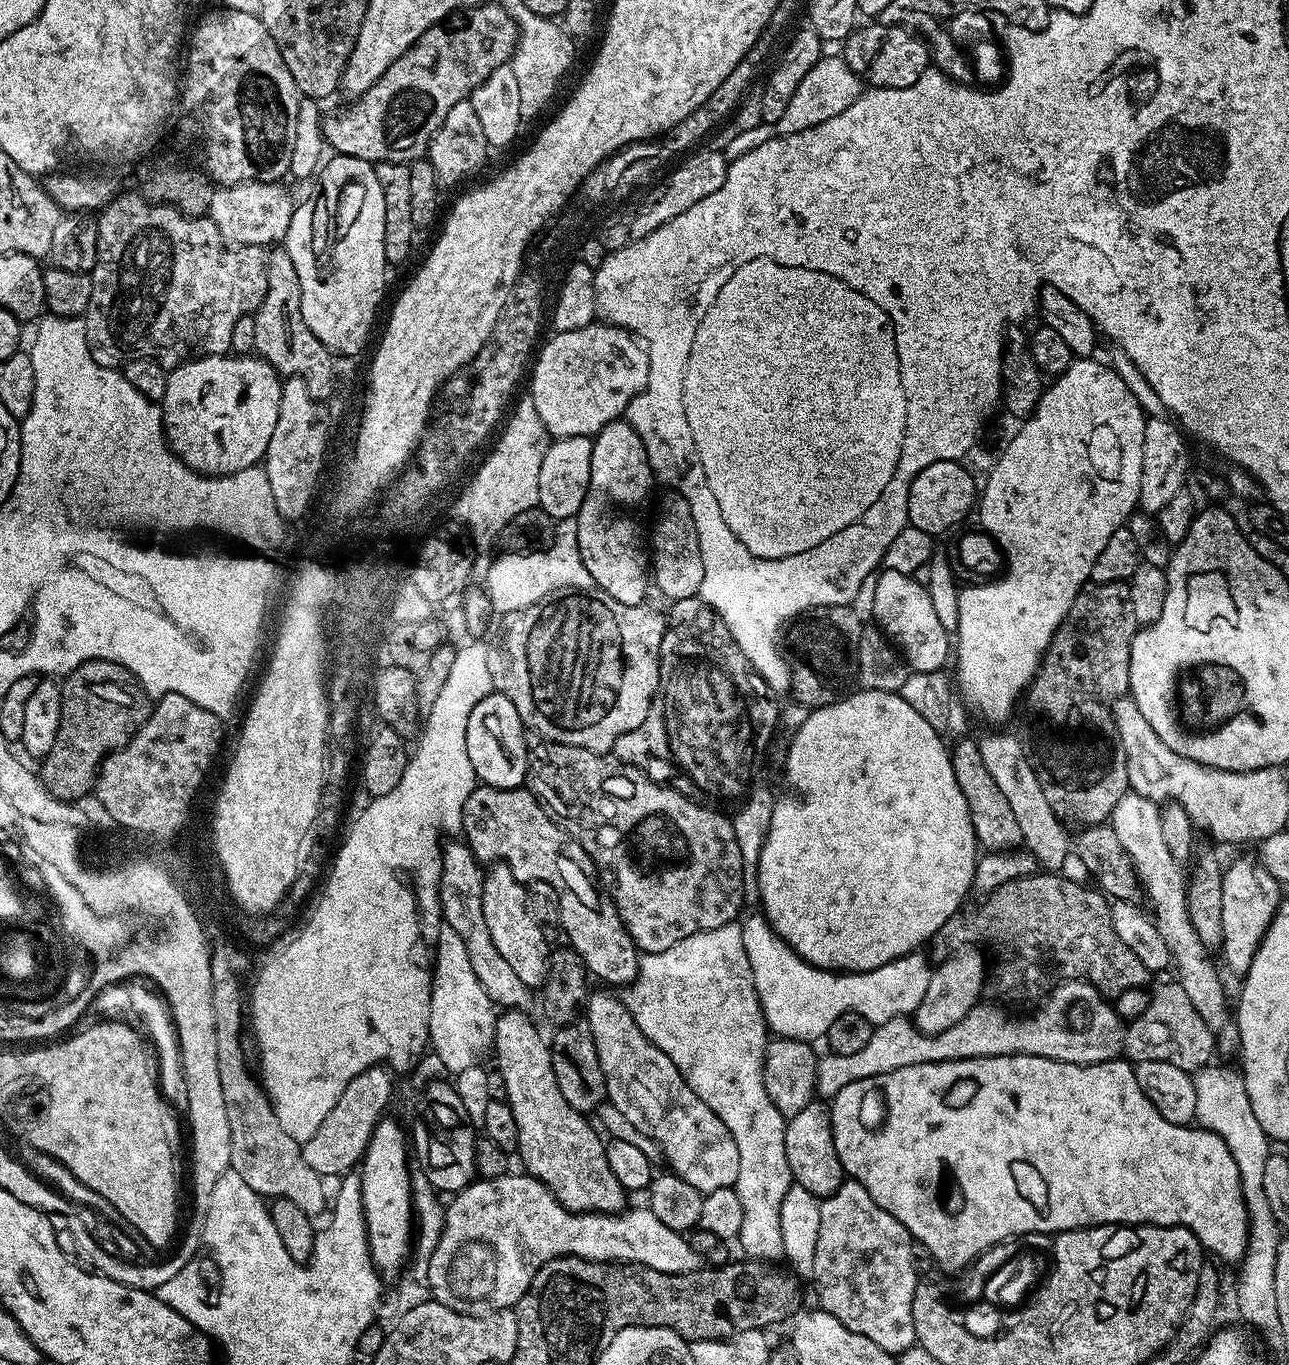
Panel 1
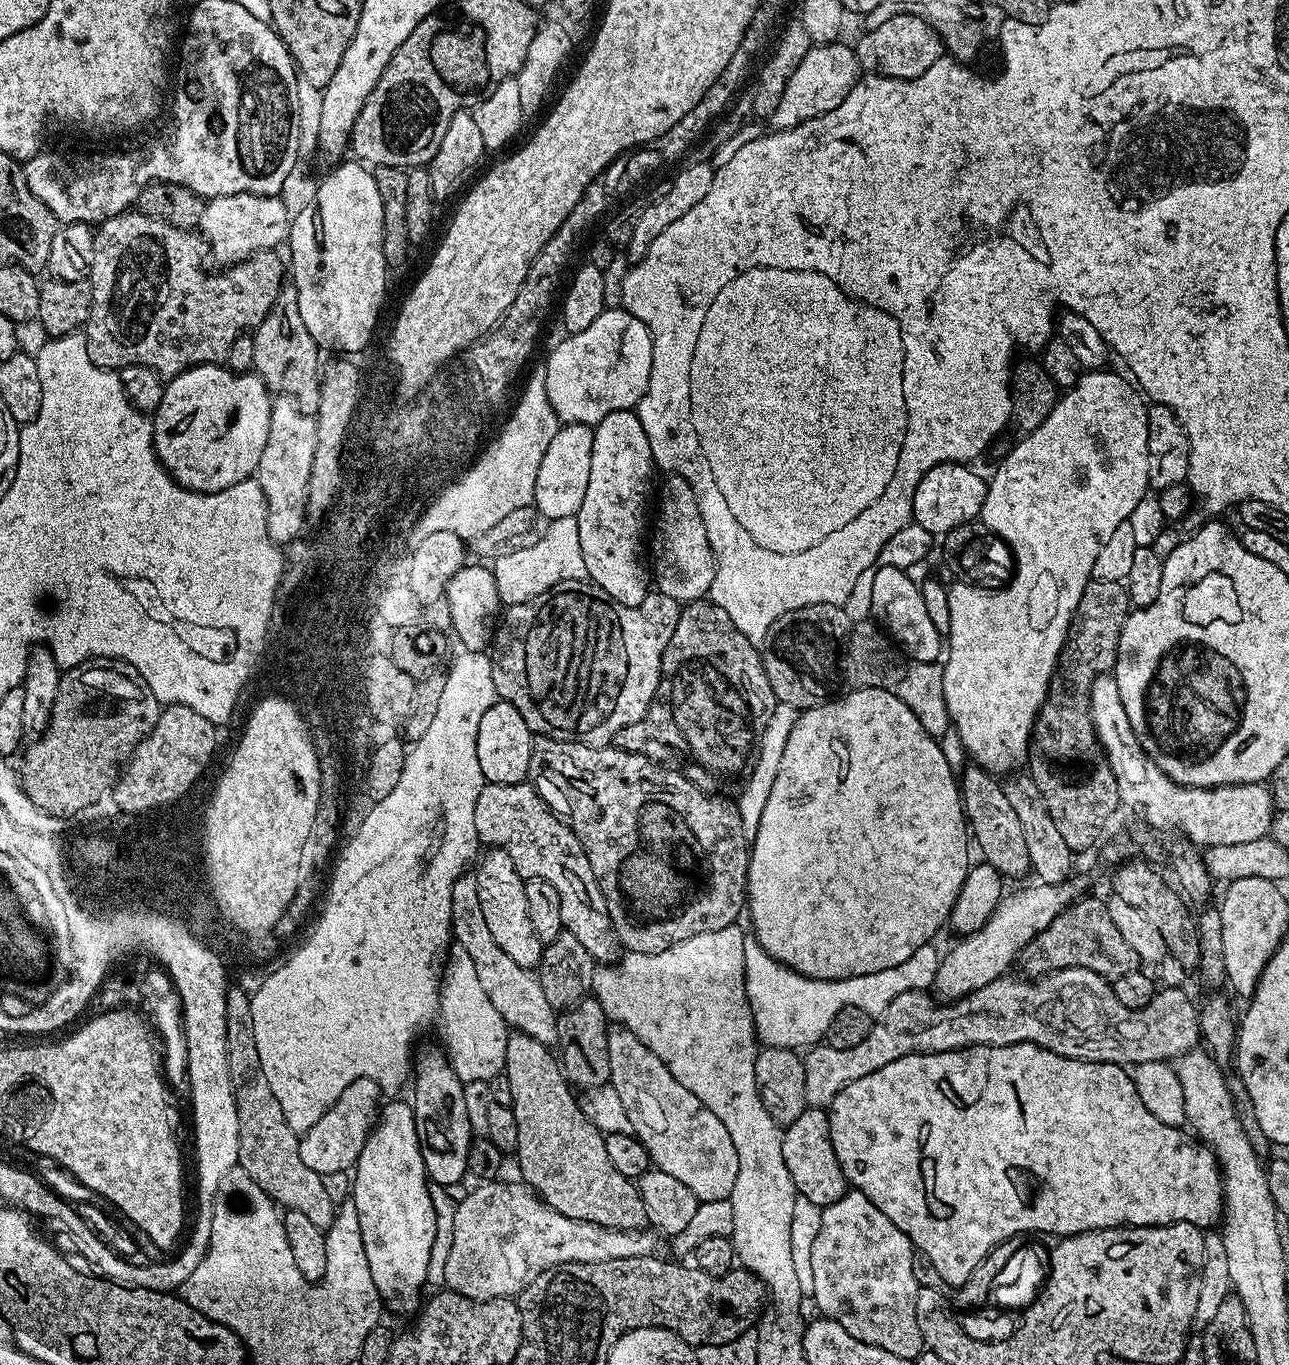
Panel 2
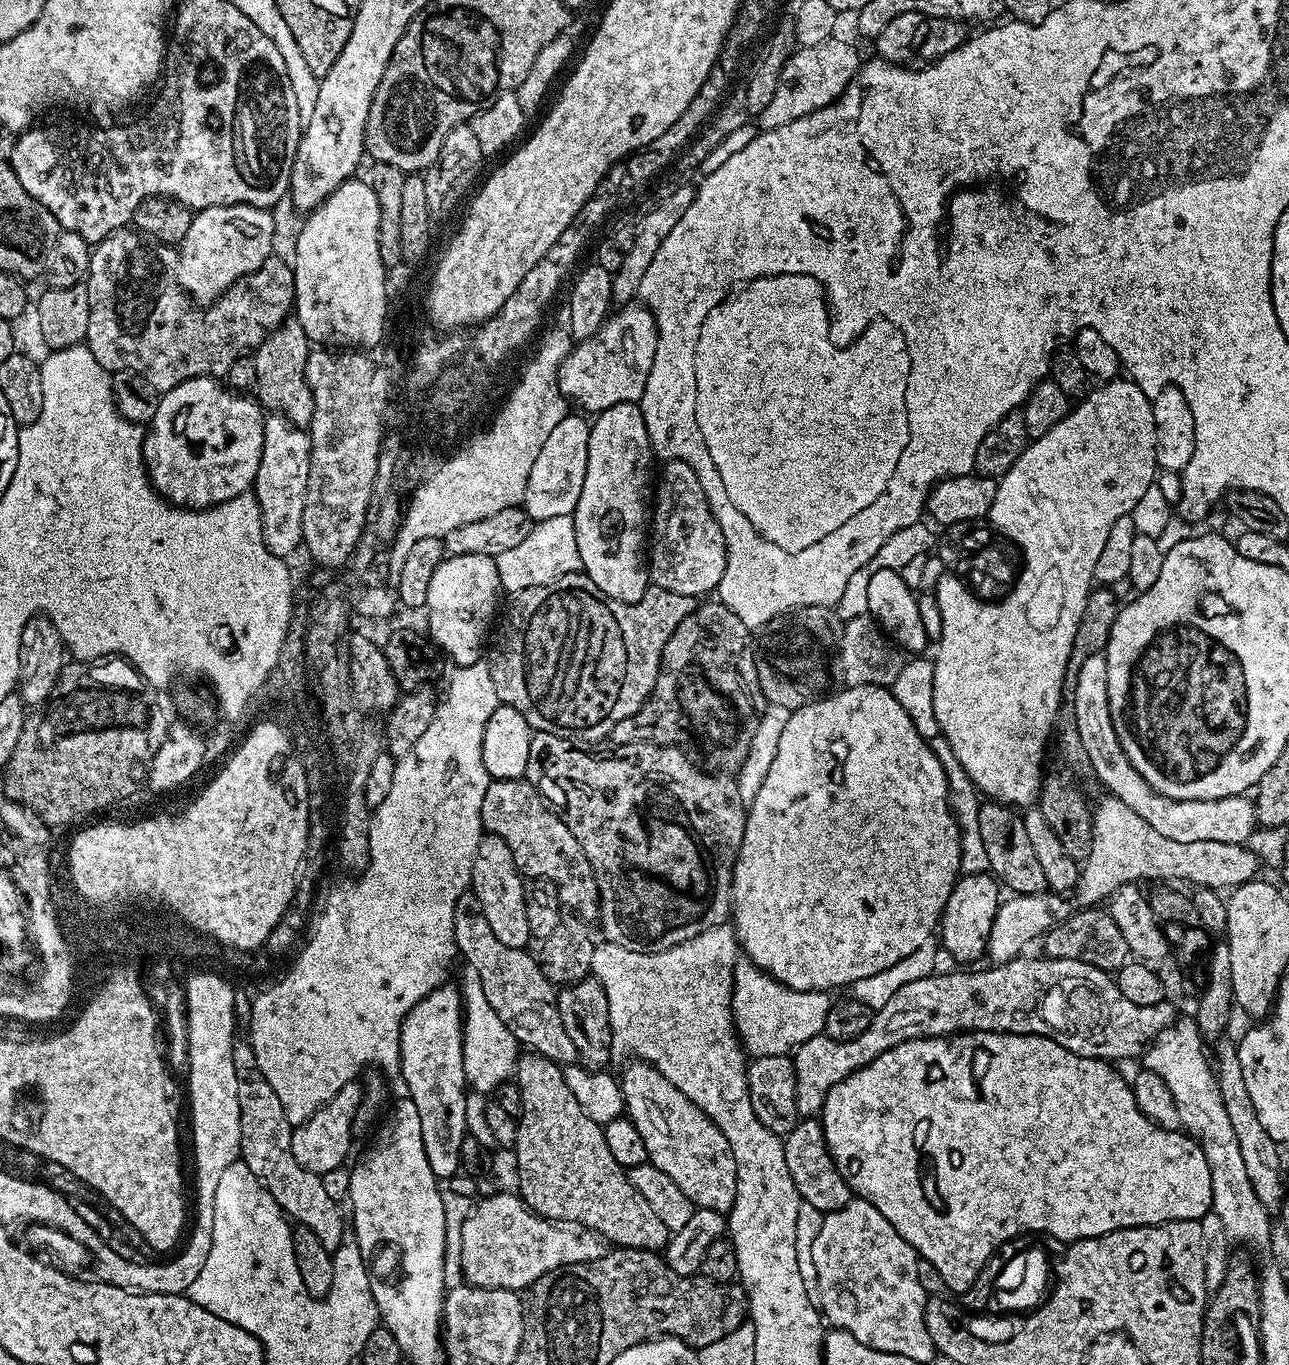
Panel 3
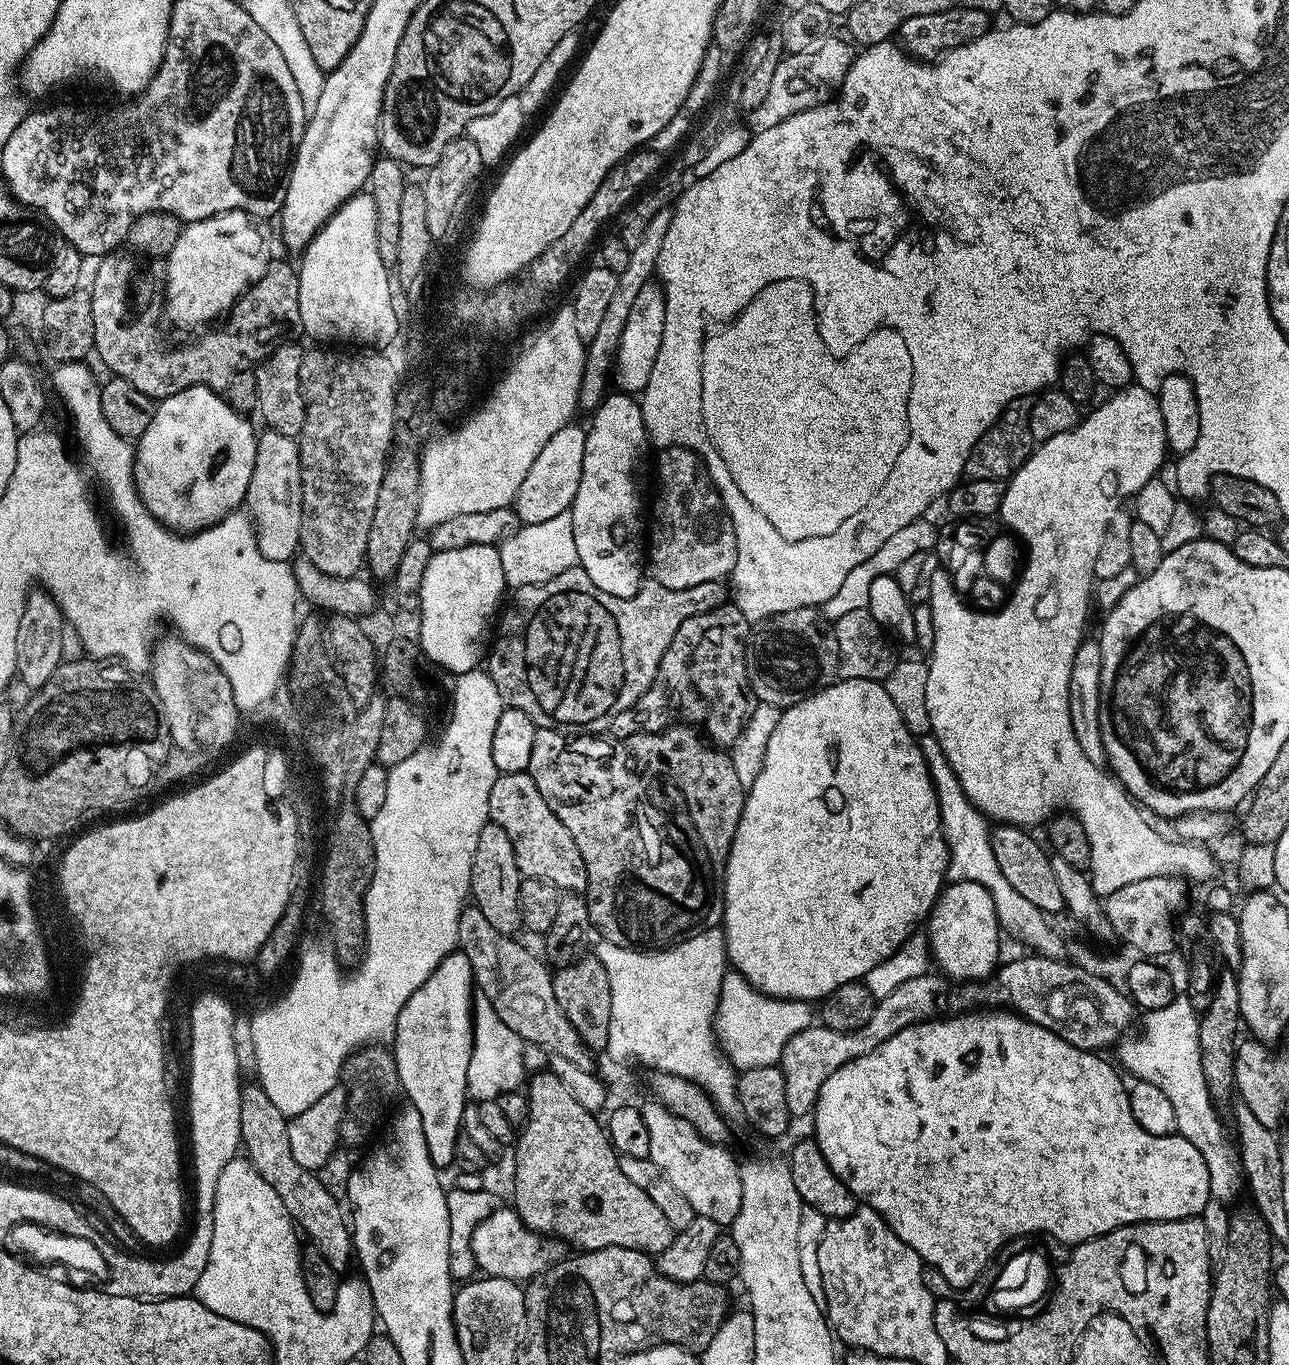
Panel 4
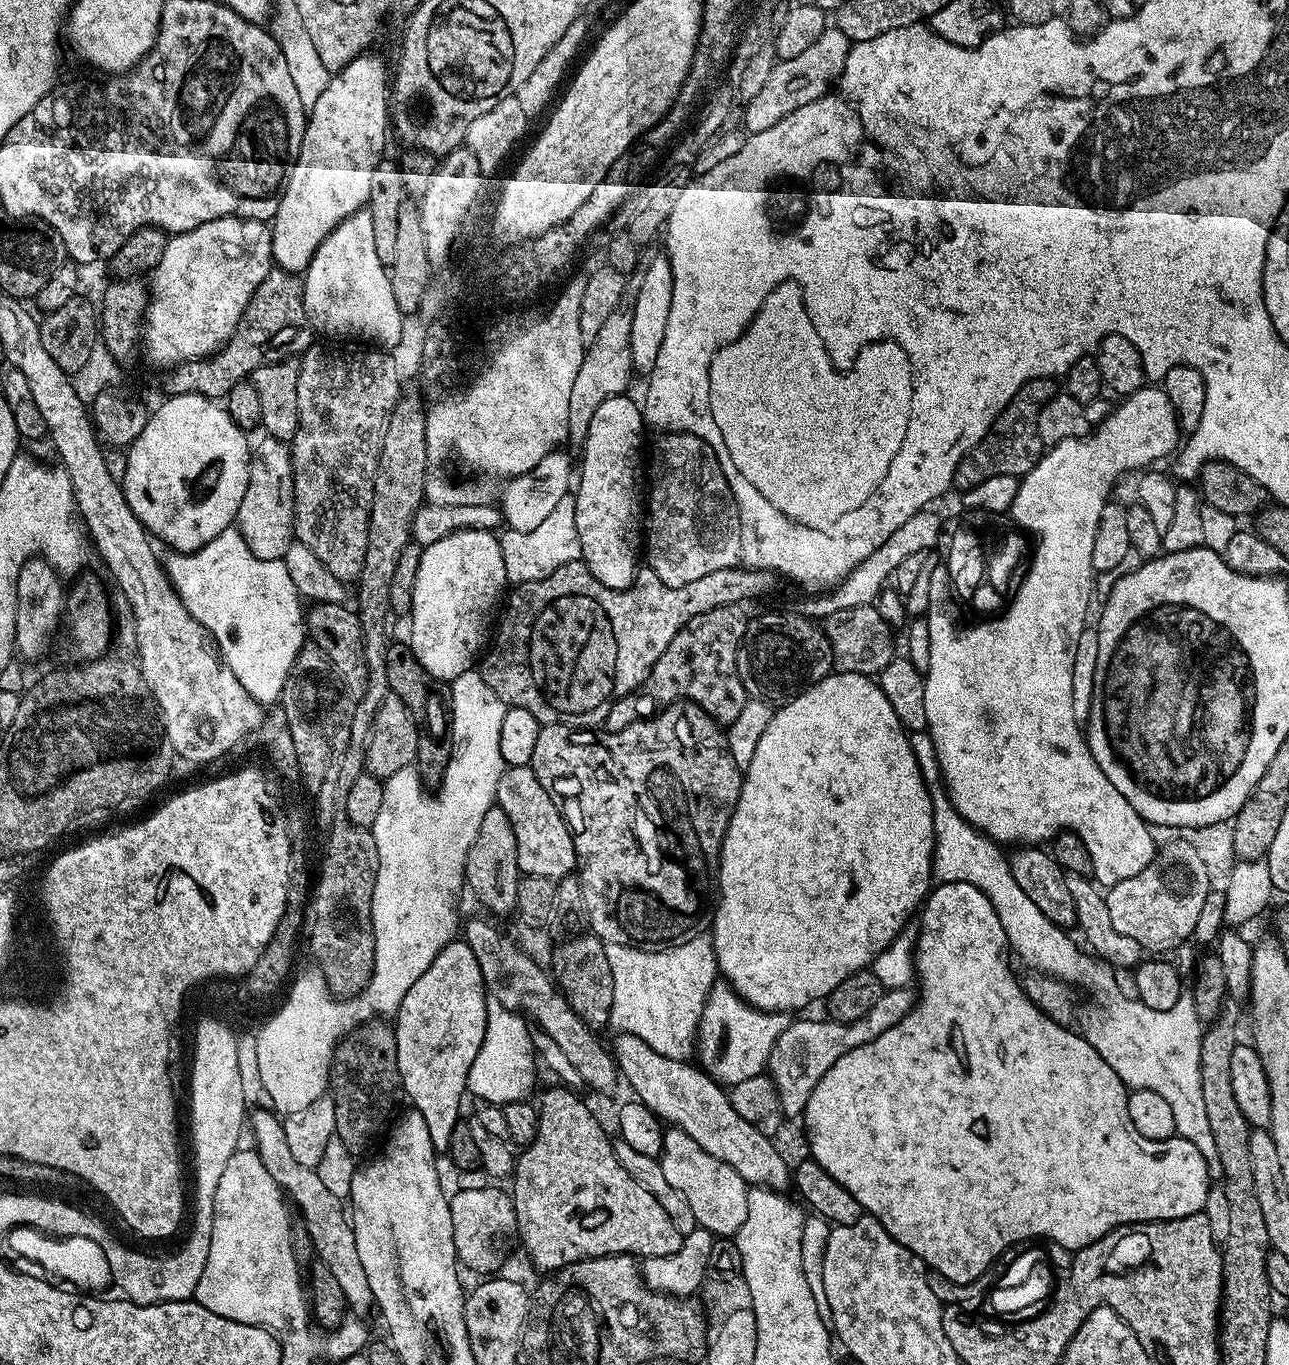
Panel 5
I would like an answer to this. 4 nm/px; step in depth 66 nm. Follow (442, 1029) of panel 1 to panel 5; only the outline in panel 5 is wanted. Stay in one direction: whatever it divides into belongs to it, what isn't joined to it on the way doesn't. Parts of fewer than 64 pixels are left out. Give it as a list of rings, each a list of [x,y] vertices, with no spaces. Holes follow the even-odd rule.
[[[489,999],[488,1021],[486,1022],[486,1038],[478,1050],[478,1058],[474,1058],[474,1066],[470,1066],[468,1075],[469,1093],[473,1092],[476,1100],[485,1100],[491,1104],[506,1105],[515,1100],[523,1100],[531,1097],[532,1087],[536,1084],[536,1068],[538,1069],[538,1057],[532,1051],[532,1034],[525,1017],[520,1012],[512,1012],[502,1002]]]

